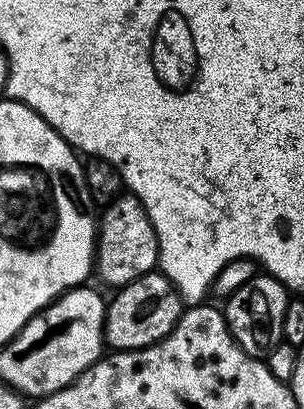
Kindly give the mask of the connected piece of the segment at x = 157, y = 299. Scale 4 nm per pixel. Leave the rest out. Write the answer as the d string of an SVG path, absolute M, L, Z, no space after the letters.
M153 272L138 276L138 280L119 287L107 303L104 312L104 341L112 352L141 350L161 342L178 324L186 307L174 284L165 274Z

